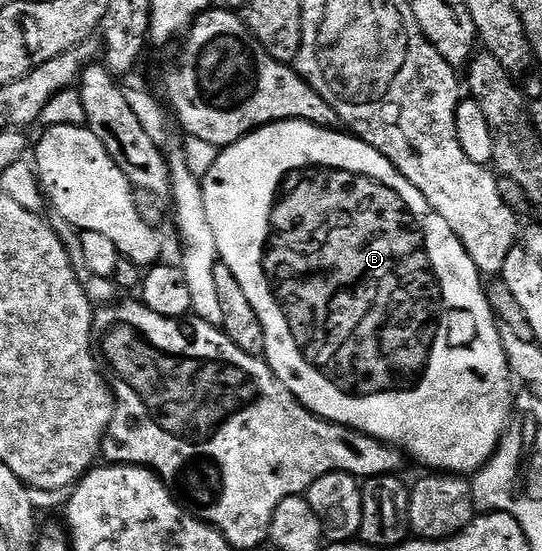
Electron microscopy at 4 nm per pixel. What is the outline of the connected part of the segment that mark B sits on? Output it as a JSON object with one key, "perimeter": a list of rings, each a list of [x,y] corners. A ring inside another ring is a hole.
{"perimeter":[[[278,121],[275,125],[266,125],[263,129],[255,129],[246,137],[240,138],[235,145],[225,146],[219,152],[216,163],[212,163],[212,167],[205,177],[201,178],[201,183],[202,194],[204,195],[204,211],[208,219],[208,227],[212,231],[212,239],[218,248],[221,264],[226,265],[228,271],[232,271],[232,275],[236,275],[236,283],[240,283],[244,295],[248,295],[248,303],[252,303],[252,311],[256,311],[256,315],[260,319],[260,327],[264,327],[264,347],[266,348],[264,360],[272,372],[280,379],[283,387],[304,408],[310,410],[317,417],[323,417],[331,425],[342,425],[345,429],[355,429],[357,433],[367,433],[376,441],[384,441],[387,445],[392,445],[405,454],[409,460],[411,457],[412,460],[427,465],[427,470],[430,471],[453,473],[455,475],[474,475],[479,472],[478,457],[486,457],[488,460],[492,460],[494,452],[498,449],[498,444],[506,436],[507,431],[503,425],[496,425],[496,415],[509,415],[513,418],[516,413],[516,392],[514,393],[513,387],[510,386],[512,374],[510,365],[506,361],[506,352],[502,346],[503,330],[500,328],[492,307],[488,303],[484,288],[484,277],[483,274],[479,273],[476,263],[472,263],[468,251],[464,251],[460,239],[456,239],[452,227],[448,227],[448,223],[444,223],[444,219],[440,219],[440,215],[428,203],[428,199],[424,199],[424,195],[420,195],[420,191],[416,191],[416,187],[412,187],[412,183],[408,183],[408,179],[404,179],[404,175],[400,175],[400,171],[396,171],[396,167],[392,167],[389,159],[384,155],[380,155],[380,151],[376,151],[376,147],[364,143],[359,137],[353,136],[349,132],[316,127],[307,121]]]}

